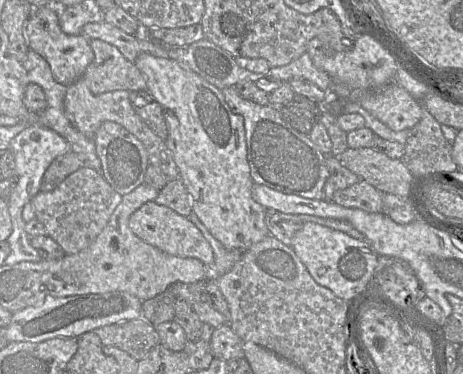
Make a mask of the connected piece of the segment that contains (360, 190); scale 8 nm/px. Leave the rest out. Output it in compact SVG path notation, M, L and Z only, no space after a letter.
M364 180L336 191L332 201L346 208L357 208L369 213L383 213L382 193Z

